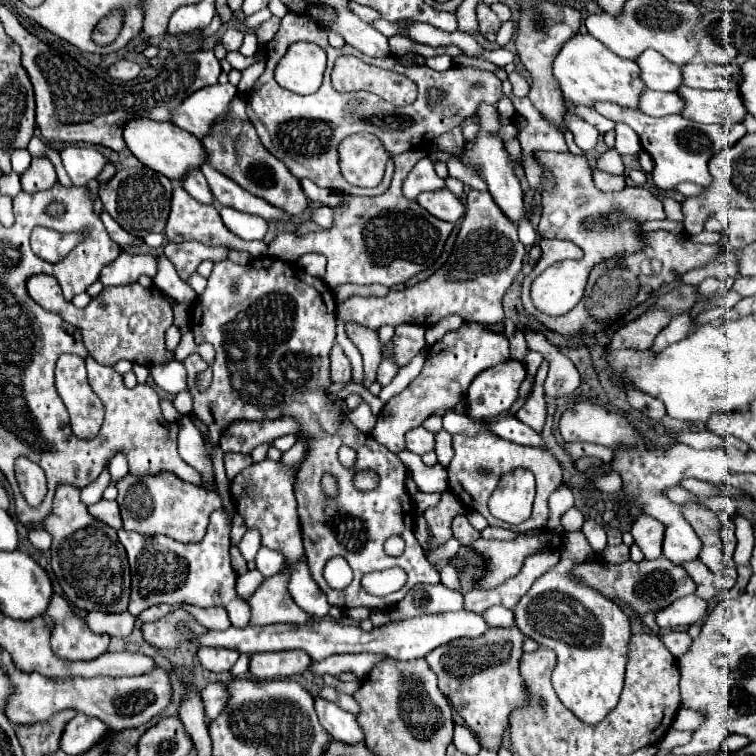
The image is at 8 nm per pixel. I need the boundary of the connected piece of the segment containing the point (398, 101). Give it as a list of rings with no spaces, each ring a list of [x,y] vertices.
[[[355,56],[337,58],[331,82],[339,92],[367,90],[393,106],[405,106],[417,98],[417,86],[407,76],[365,64]]]

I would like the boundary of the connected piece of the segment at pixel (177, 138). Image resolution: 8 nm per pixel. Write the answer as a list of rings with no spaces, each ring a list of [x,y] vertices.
[[[133,118],[123,126],[123,140],[131,154],[145,164],[147,168],[167,176],[169,180],[179,180],[193,166],[201,166],[205,162],[205,150],[201,148],[201,140],[193,138],[193,134],[181,130],[173,122],[157,122],[151,118]]]

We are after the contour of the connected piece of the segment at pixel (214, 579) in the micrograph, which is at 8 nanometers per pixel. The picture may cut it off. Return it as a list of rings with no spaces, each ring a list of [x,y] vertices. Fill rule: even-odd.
[[[215,510],[207,534],[197,544],[181,544],[165,536],[141,536],[137,532],[119,530],[119,542],[127,550],[131,566],[131,602],[129,614],[139,616],[151,604],[195,604],[201,608],[223,606],[233,626],[249,626],[249,604],[237,594],[237,572],[231,564],[231,522],[225,510]]]

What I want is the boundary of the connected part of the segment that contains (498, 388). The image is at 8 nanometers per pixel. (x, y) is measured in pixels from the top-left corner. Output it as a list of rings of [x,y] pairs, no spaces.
[[[507,360],[481,372],[467,390],[467,415],[488,422],[511,408],[527,372],[521,362]]]

